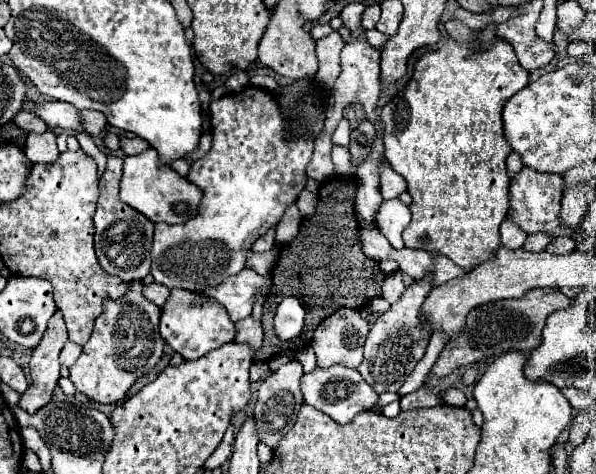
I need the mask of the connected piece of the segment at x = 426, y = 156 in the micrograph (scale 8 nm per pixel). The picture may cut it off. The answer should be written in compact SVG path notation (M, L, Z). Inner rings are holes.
M488 23L484 29L476 31L476 43L478 45L460 45L456 39L446 37L444 43L436 49L436 51L428 51L422 57L416 59L414 63L414 73L410 77L410 81L406 83L406 87L402 89L402 93L398 93L396 97L392 97L382 109L380 109L380 121L384 125L384 155L388 159L388 163L392 165L392 169L396 173L400 173L406 181L408 181L408 193L412 195L412 221L404 231L404 245L410 249L424 249L430 253L440 253L450 257L456 265L470 269L476 267L484 261L488 261L494 251L500 247L500 233L498 227L500 223L506 219L506 211L508 211L508 185L510 185L510 177L508 177L508 169L506 169L506 157L512 153L512 145L510 141L504 137L504 123L502 123L502 109L508 103L508 99L512 99L520 89L524 89L528 85L530 73L520 65L512 45L508 45L504 39L496 39L496 23Z

